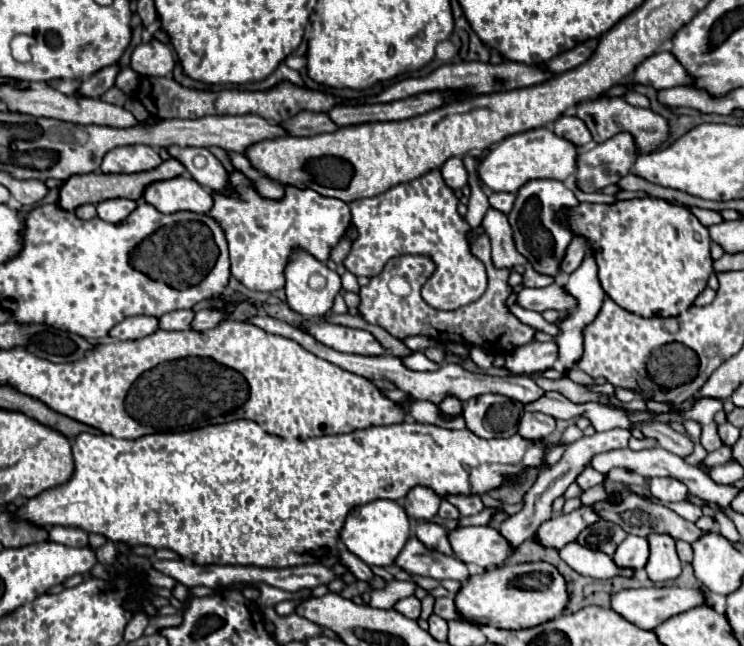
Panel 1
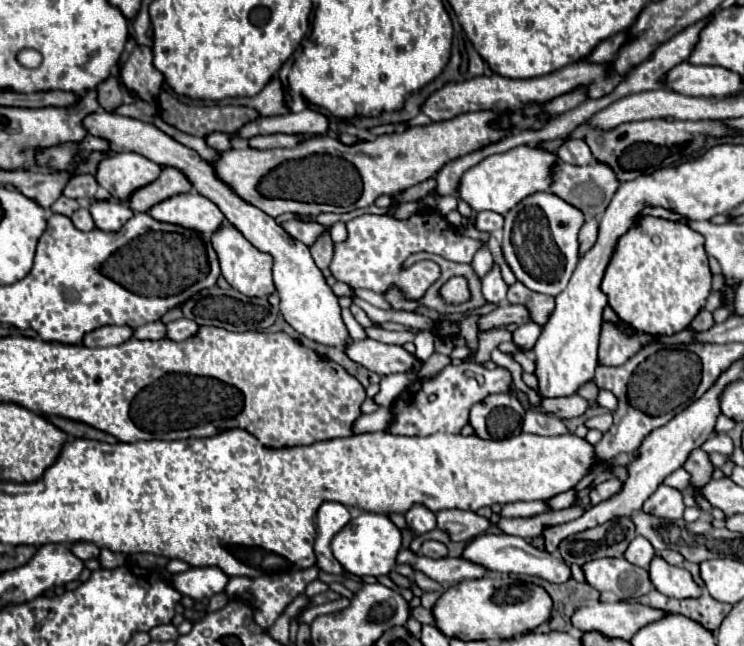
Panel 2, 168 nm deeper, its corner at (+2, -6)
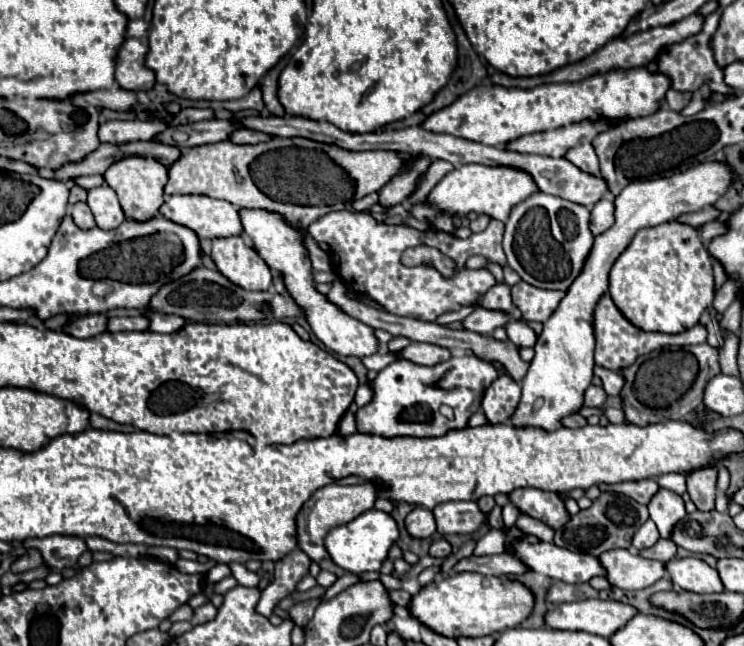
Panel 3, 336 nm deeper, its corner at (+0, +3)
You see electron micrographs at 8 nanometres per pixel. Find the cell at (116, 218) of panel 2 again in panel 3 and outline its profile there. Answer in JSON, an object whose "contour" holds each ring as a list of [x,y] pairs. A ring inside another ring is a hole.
{"contour":[[[108,184],[88,190],[88,206],[94,214],[96,226],[102,230],[114,230],[124,222],[124,212],[120,208],[116,192]]]}

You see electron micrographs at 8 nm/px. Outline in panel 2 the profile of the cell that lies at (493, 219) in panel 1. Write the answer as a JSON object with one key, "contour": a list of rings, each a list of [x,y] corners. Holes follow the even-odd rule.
{"contour":[[[494,265],[484,277],[482,277],[482,293],[488,303],[504,303],[506,301],[508,285],[504,283],[500,275],[500,267]]]}

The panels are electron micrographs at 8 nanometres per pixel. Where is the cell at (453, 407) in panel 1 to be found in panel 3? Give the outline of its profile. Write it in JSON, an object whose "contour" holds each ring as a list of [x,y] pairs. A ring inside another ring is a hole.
{"contour":[[[462,356],[450,358],[436,366],[418,366],[410,360],[396,360],[378,372],[376,380],[368,382],[372,388],[372,400],[356,410],[356,432],[374,434],[382,438],[412,436],[412,438],[436,438],[450,430],[462,430],[468,426],[470,416],[480,408],[486,388],[498,378],[492,364],[476,358]],[[440,406],[452,408],[452,420],[440,412]]]}

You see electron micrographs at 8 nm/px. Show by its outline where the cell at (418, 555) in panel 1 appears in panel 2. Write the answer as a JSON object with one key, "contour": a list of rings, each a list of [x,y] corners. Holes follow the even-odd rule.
{"contour":[[[402,549],[396,557],[398,563],[410,565],[414,571],[422,571],[426,577],[438,581],[438,583],[458,583],[464,579],[476,579],[480,577],[480,567],[472,565],[464,559],[454,559],[454,557],[442,557],[442,559],[430,559],[422,557],[410,549]]]}

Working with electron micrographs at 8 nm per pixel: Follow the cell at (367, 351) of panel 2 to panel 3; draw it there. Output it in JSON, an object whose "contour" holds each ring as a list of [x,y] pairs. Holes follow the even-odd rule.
{"contour":[[[410,342],[410,344],[402,350],[402,358],[412,360],[412,362],[422,364],[422,366],[434,366],[434,364],[440,364],[440,362],[452,358],[452,354],[450,354],[448,348],[442,348],[442,346],[436,346],[436,344]]]}

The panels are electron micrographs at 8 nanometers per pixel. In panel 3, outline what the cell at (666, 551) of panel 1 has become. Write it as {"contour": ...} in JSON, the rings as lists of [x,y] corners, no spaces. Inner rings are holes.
{"contour":[[[682,558],[666,564],[670,578],[682,590],[706,594],[706,592],[724,592],[724,584],[716,568],[708,566],[700,558]]]}

